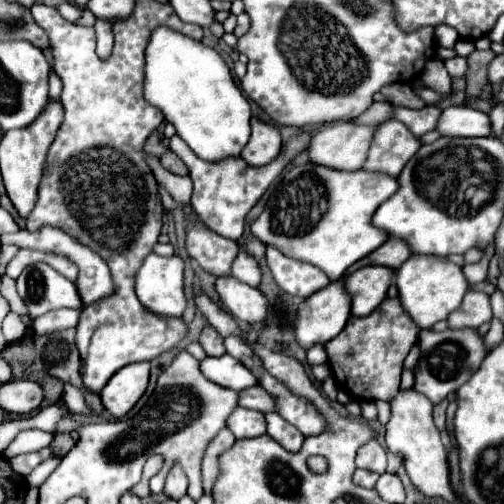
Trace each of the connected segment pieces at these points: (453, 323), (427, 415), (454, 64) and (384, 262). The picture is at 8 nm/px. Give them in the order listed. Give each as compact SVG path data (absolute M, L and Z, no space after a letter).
M468 290L458 310L448 316L448 328L478 328L492 320L490 296L480 290Z
M414 388L400 390L394 400L390 400L390 420L386 424L386 444L388 450L402 456L406 472L412 484L426 496L440 496L448 502L456 502L456 494L450 486L450 472L446 462L446 448L440 440L440 432L432 420L432 404L426 396Z
M456 56L445 60L444 63L451 77L464 76L464 72L468 70L467 60L464 57Z
M390 236L380 248L376 248L372 254L368 254L366 258L358 260L352 268L358 270L362 266L372 266L372 264L380 264L380 266L388 266L388 268L394 268L398 270L408 258L410 258L410 246L404 242L404 240L398 240L394 236Z

